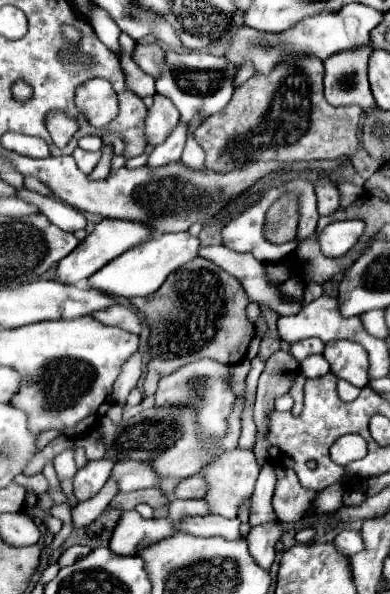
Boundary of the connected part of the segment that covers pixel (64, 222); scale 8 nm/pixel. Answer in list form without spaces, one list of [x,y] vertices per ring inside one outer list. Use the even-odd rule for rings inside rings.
[[[21,188],[21,190],[17,190],[17,192],[19,192],[17,196],[19,196],[23,202],[29,202],[29,204],[37,206],[39,212],[43,212],[43,214],[45,214],[51,222],[55,222],[61,230],[77,232],[77,230],[81,230],[81,228],[87,226],[87,220],[85,220],[85,216],[83,216],[79,210],[71,208],[69,204],[63,204],[63,202],[57,200],[57,198],[45,198],[45,196],[41,196],[41,194],[33,192],[33,190],[25,190],[25,188]]]

